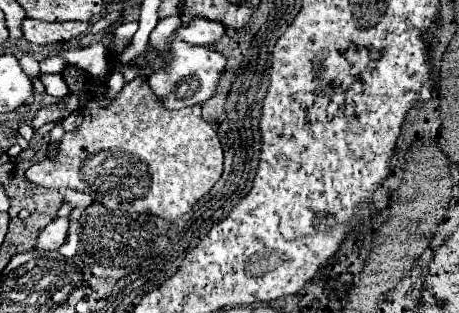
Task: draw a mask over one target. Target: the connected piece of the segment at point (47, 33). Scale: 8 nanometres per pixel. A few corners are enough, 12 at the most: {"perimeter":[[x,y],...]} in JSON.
{"perimeter":[[22,19],[24,39],[56,45],[86,33],[82,21]]}

